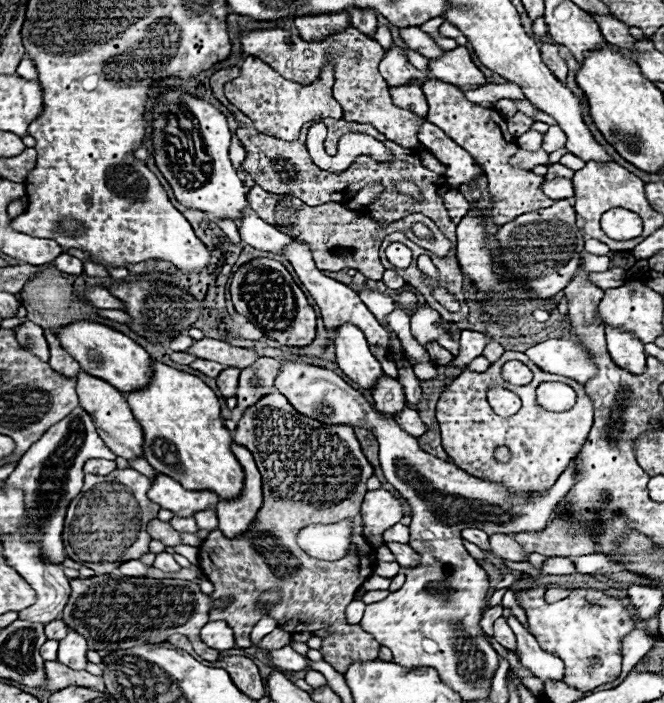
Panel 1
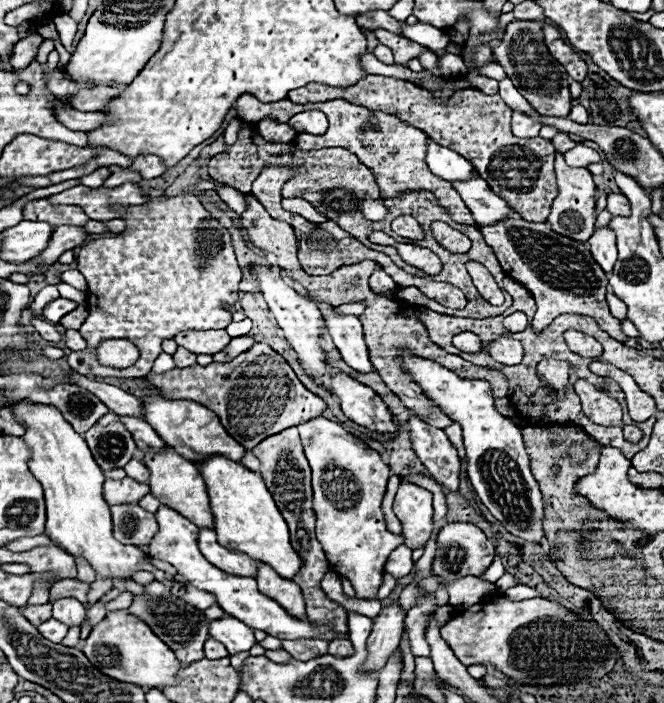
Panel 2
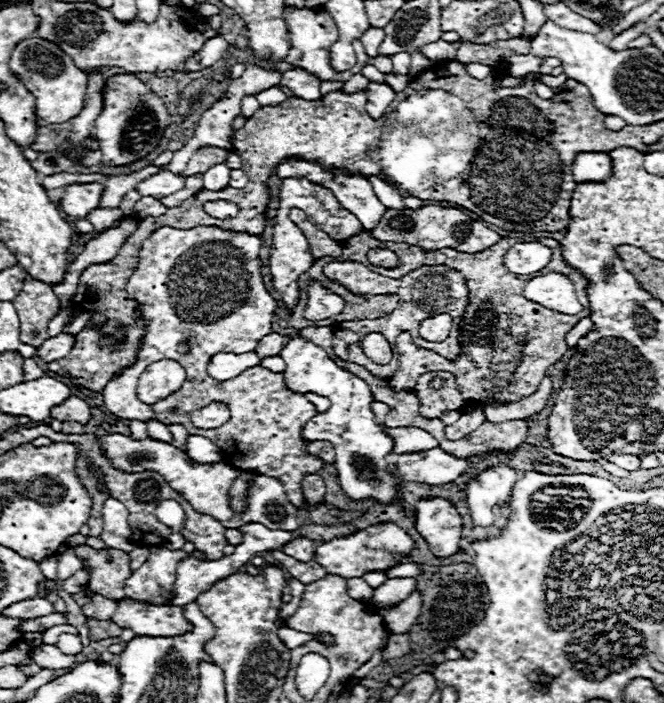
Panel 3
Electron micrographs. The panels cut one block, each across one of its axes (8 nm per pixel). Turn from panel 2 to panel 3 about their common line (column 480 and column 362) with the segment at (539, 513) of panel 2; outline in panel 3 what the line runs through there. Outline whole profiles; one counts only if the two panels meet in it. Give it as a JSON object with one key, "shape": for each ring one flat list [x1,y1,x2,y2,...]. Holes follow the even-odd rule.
{"shape":[[298,336,290,338,278,356,286,364,286,370,282,374,284,374,284,384,290,392,300,392,300,394,312,392,318,396,326,396,332,402,330,410,312,418,312,422,306,424,302,434,310,442,328,440,334,444,334,452,336,452,334,466,338,470,338,484,344,490,344,494,352,500,378,500,382,504,390,504,396,498,400,498,398,484,402,480,396,478,392,470,388,470,388,462,386,462,386,456,392,454,394,440,384,432,384,428,376,422,374,412,370,410,374,398,366,382,338,368,322,348]]}

